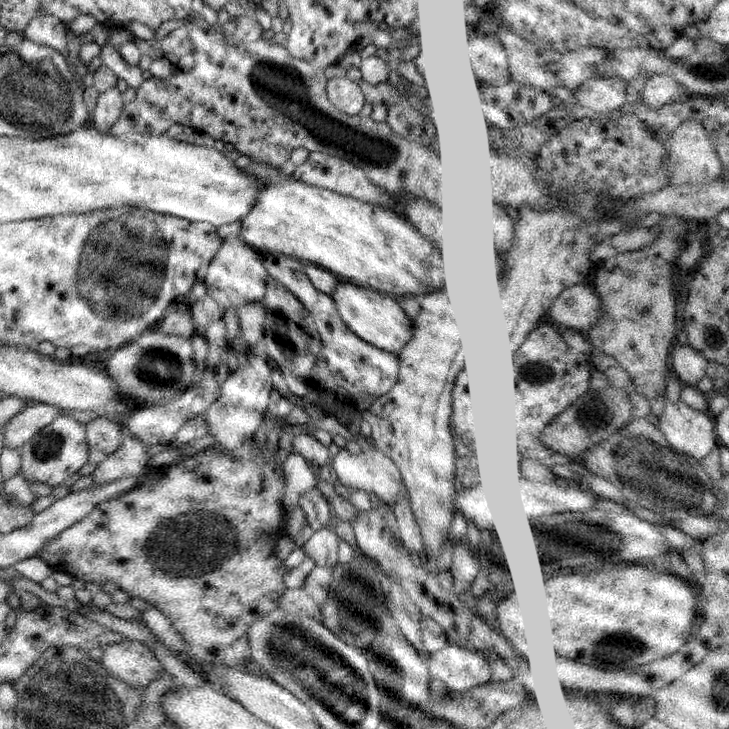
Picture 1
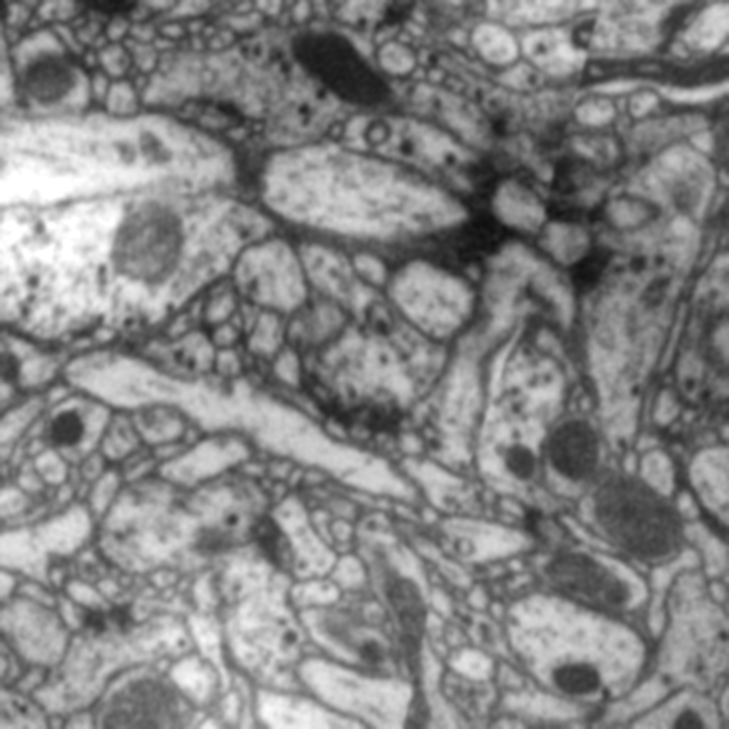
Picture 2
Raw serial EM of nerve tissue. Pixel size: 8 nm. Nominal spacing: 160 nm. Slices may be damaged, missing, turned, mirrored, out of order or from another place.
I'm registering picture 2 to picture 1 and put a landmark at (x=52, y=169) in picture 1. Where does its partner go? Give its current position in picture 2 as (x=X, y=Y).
(x=68, y=150)

